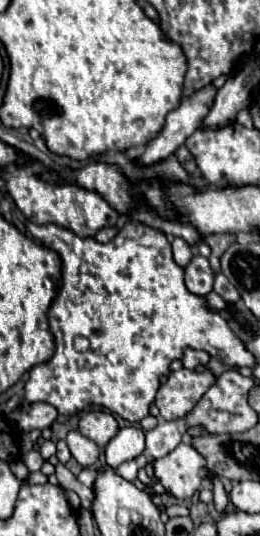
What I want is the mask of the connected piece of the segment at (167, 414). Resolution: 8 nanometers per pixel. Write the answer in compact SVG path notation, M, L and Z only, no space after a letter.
M189 369L171 371L167 383L159 387L155 399L161 417L165 421L185 417L213 381L215 377L211 371L203 371L203 373L195 373Z

